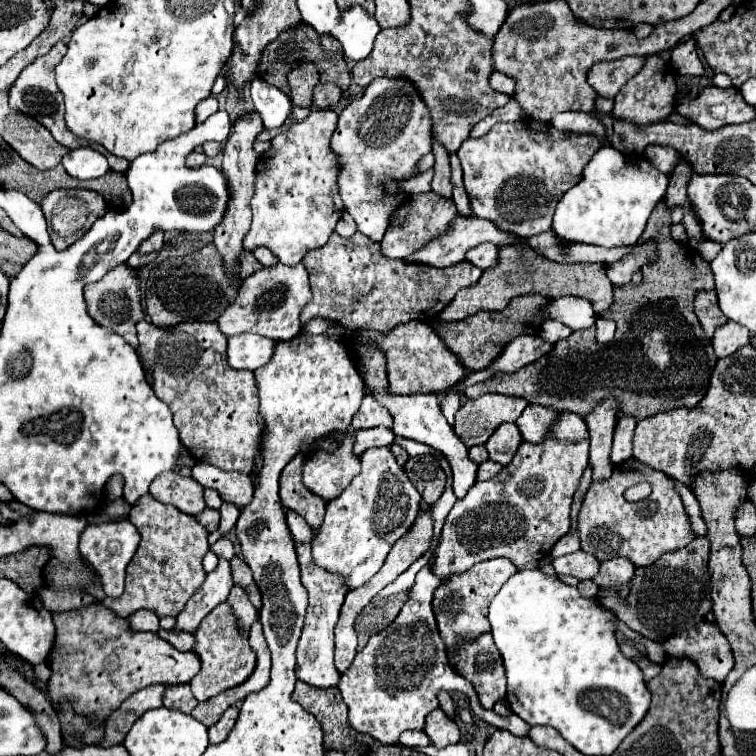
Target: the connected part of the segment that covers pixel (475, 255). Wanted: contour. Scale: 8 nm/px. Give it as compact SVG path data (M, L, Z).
M480 244L478 248L472 248L470 252L466 252L464 262L470 262L470 264L486 270L486 268L496 264L496 254L498 254L498 246L494 246L494 244Z

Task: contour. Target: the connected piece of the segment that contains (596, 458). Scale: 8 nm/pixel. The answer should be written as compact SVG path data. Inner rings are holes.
M602 400L586 416L586 424L590 430L590 466L592 466L592 482L608 480L614 464L610 462L612 448L612 432L618 420L618 400Z

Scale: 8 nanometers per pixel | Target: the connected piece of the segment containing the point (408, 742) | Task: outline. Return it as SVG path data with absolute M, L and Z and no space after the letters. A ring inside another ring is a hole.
M404 730L400 736L400 744L404 744L404 746L428 746L430 738L426 736L426 732L420 732L420 730Z

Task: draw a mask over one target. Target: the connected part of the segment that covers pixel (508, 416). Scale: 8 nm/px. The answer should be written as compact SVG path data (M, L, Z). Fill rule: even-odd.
M484 394L476 400L466 400L456 412L454 432L468 448L484 444L500 424L516 422L526 406L526 400L502 394Z

